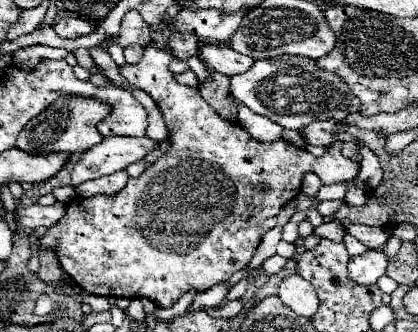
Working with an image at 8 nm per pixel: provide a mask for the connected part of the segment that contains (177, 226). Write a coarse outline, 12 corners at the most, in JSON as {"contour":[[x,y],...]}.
{"contour":[[168,25],[120,73],[168,151],[76,195],[40,249],[86,293],[172,307],[250,263],[306,171],[176,83]]}

